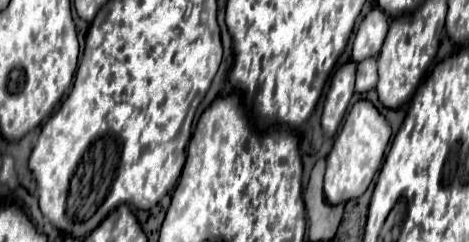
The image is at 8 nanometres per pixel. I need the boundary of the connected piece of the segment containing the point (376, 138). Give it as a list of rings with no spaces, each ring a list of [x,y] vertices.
[[[357,100],[347,110],[343,126],[337,132],[333,140],[333,148],[327,156],[323,186],[329,204],[345,204],[349,198],[357,198],[367,190],[375,172],[381,166],[389,138],[391,138],[391,126],[387,118],[369,100]]]

